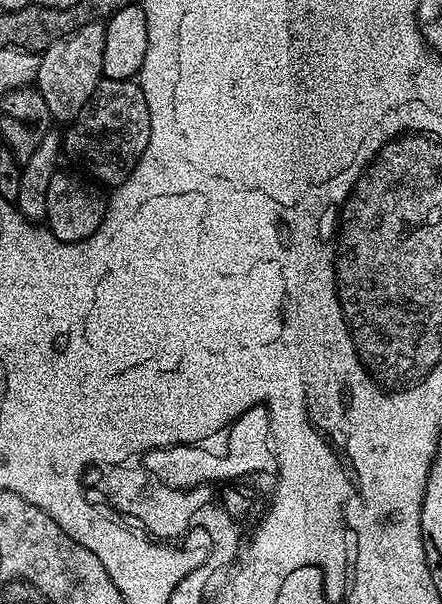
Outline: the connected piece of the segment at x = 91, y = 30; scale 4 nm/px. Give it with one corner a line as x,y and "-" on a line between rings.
102,23
86,24
81,26
81,30
73,30
73,34
65,34
65,38
53,42
53,46
39,56
39,69
33,84
41,98
45,98
52,121
74,121
85,102
89,102
95,87
104,79
102,58
105,53
105,32

